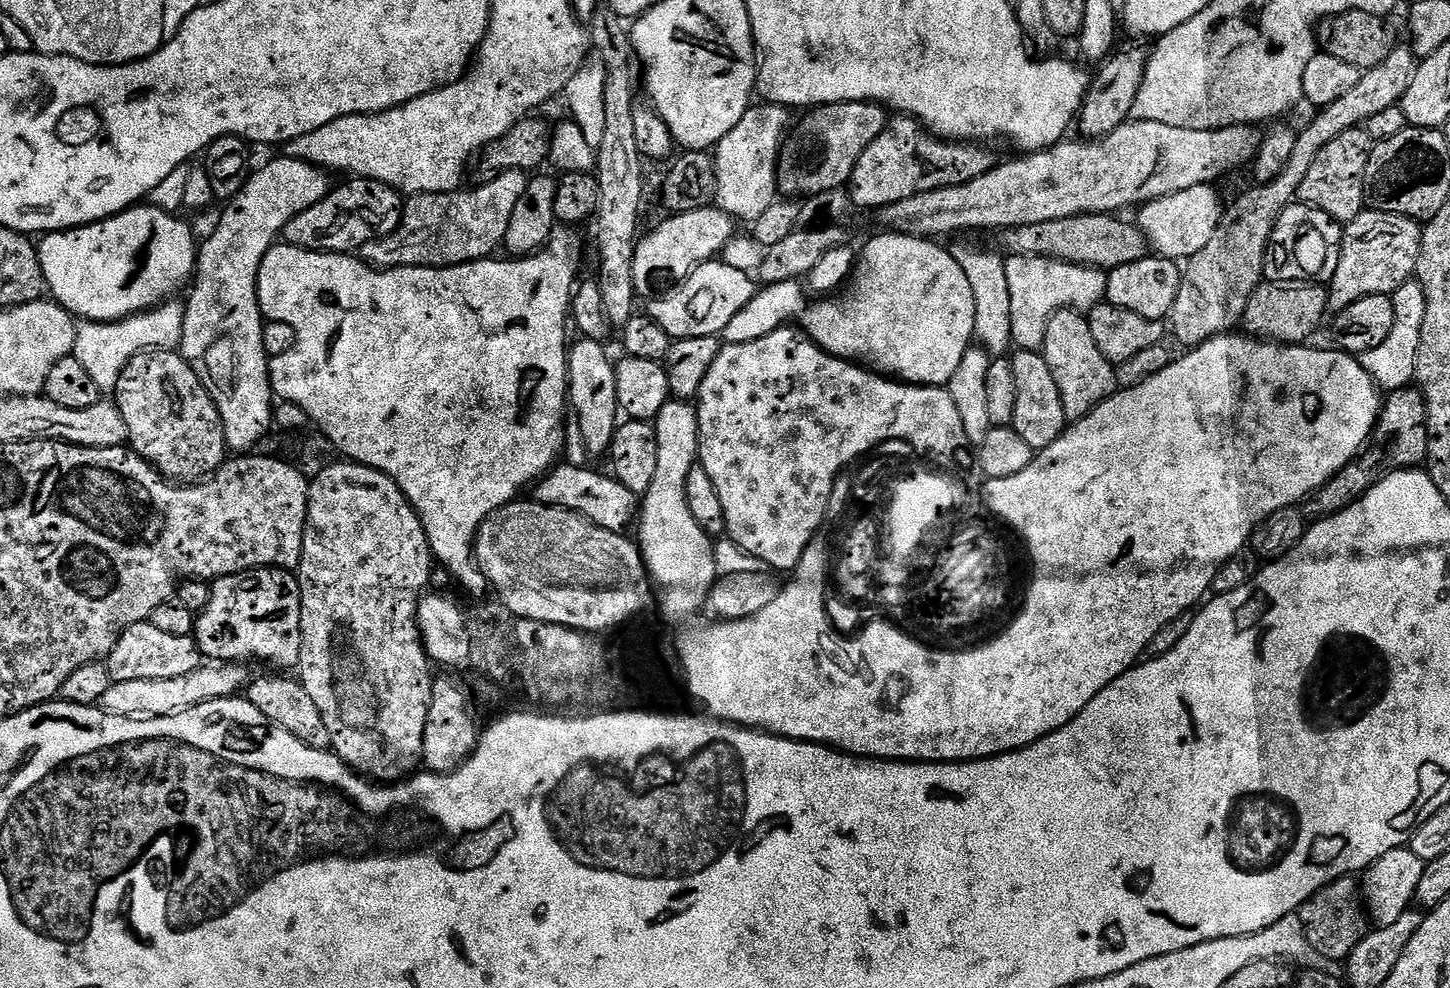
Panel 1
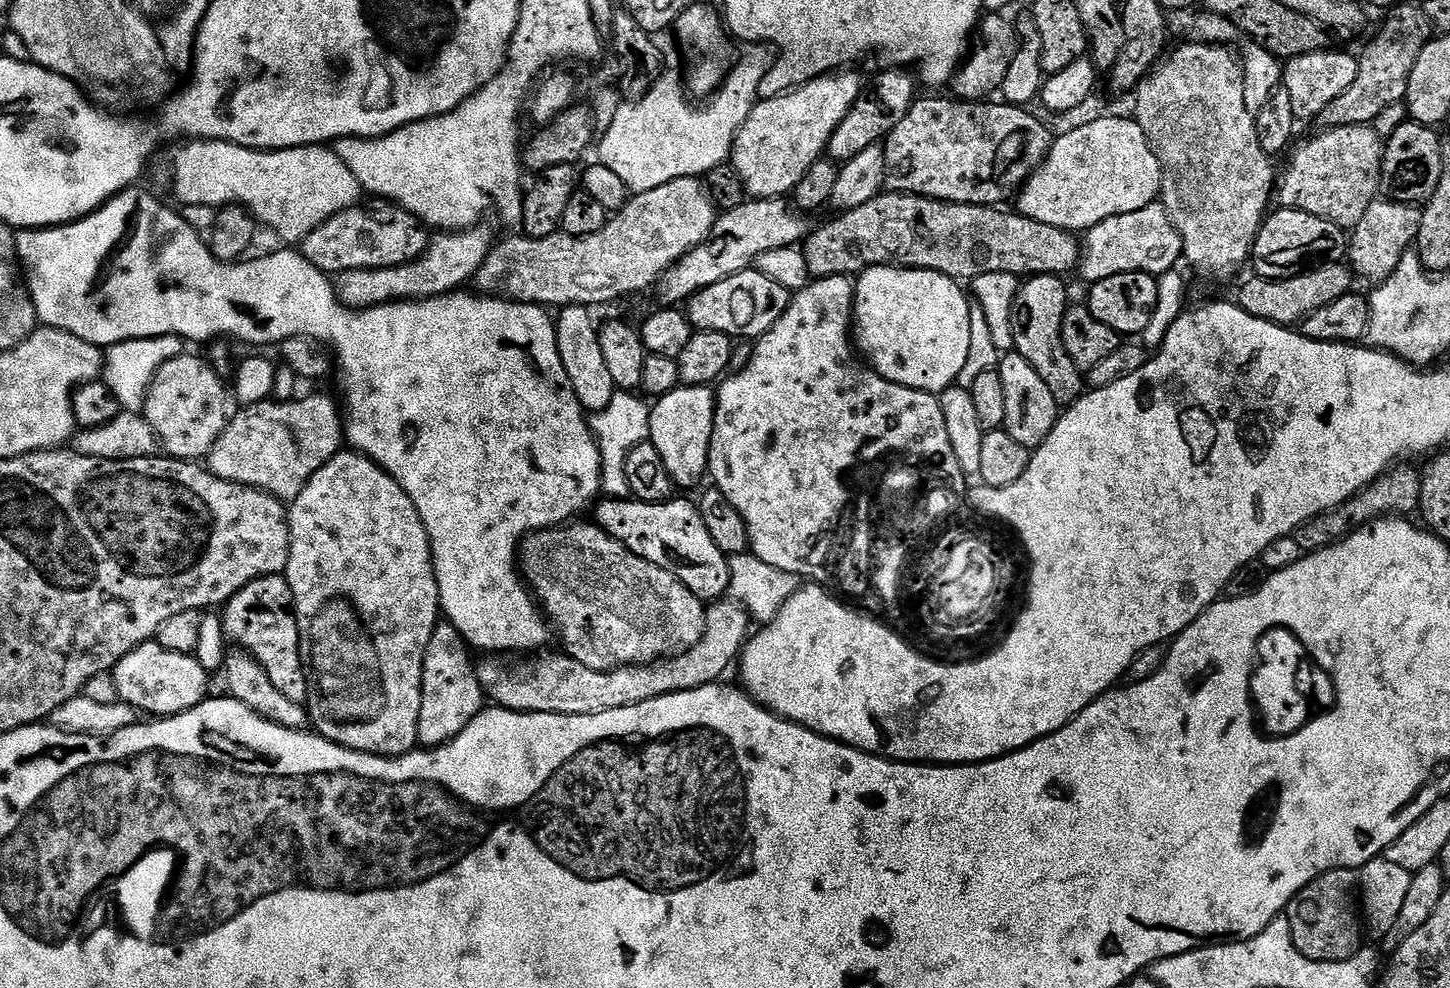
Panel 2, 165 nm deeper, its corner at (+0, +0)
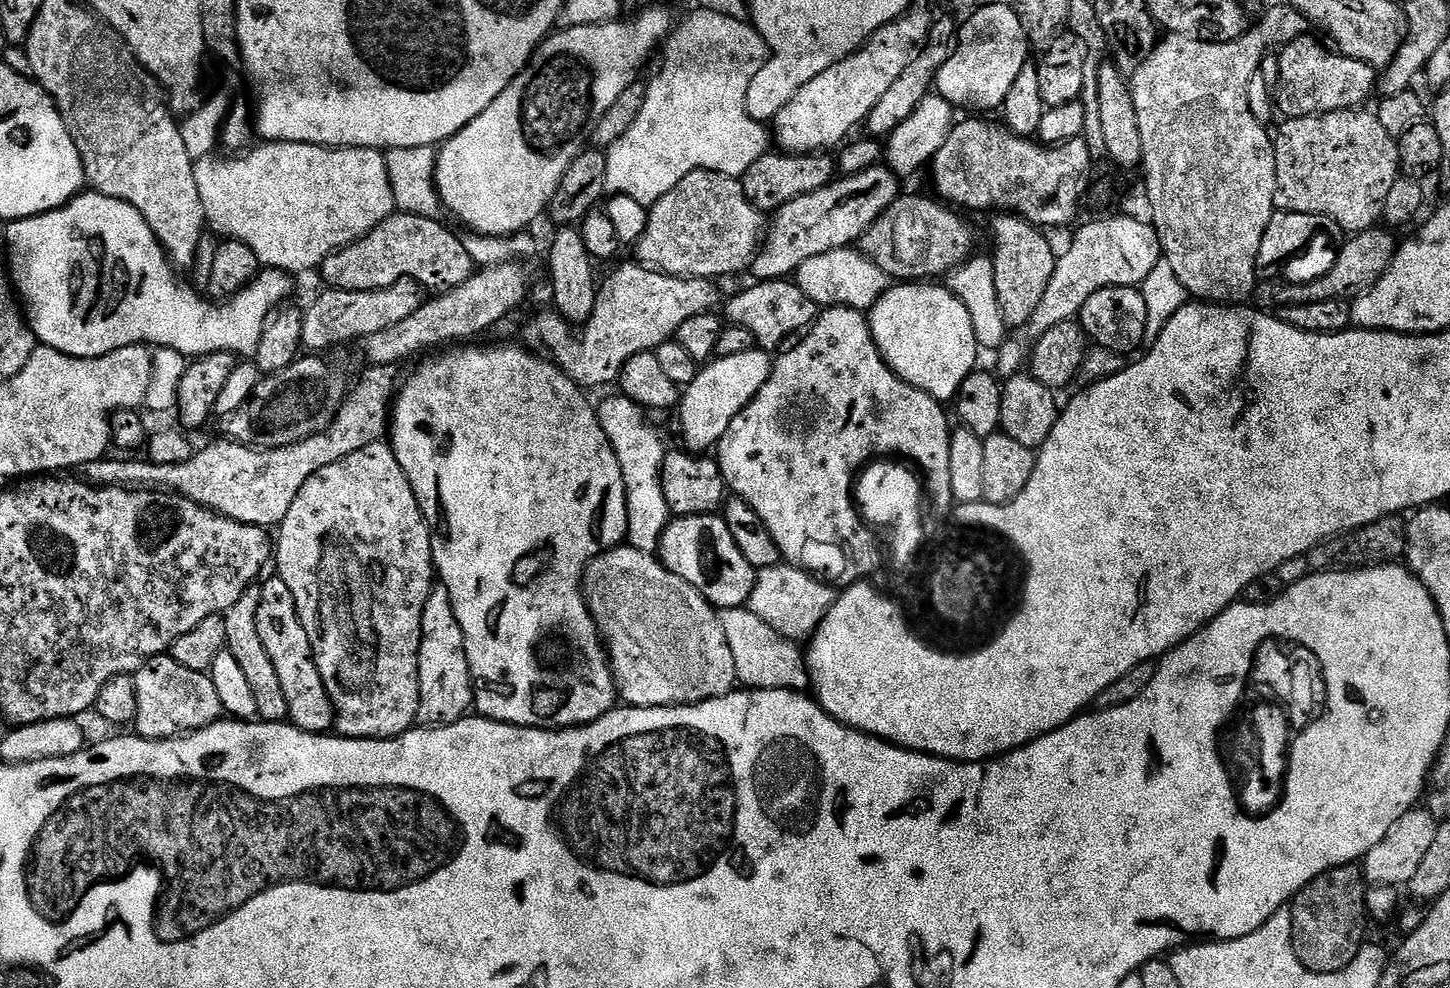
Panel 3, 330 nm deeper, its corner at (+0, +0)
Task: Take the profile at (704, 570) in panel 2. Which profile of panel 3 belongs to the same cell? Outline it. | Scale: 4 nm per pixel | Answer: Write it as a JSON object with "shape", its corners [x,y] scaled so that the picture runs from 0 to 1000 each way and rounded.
{"shape":[[[497,520],[461,525],[455,546],[454,563],[458,574],[476,589],[494,617],[514,614],[521,592],[522,576],[514,569],[512,557],[509,557],[509,549],[503,540],[503,532],[501,532]]]}

